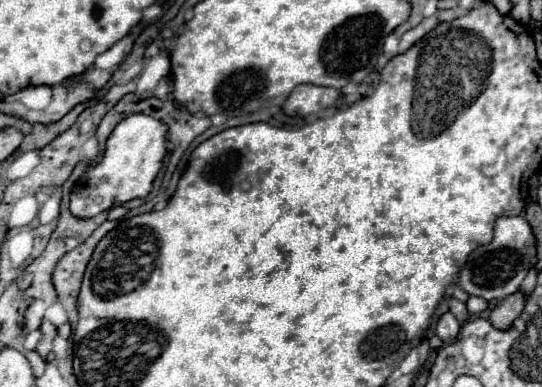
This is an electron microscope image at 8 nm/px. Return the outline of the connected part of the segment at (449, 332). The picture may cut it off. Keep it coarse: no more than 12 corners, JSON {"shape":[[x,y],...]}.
{"shape":[[451,313],[437,323],[437,335],[443,343],[459,337],[461,325]]}

